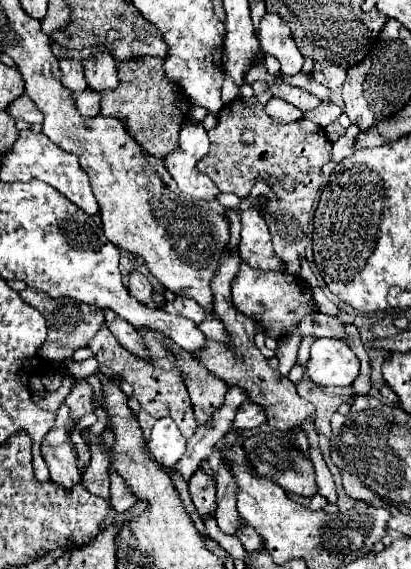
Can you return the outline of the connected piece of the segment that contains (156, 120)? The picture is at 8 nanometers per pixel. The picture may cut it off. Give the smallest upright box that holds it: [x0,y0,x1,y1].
[101,56,185,158]

